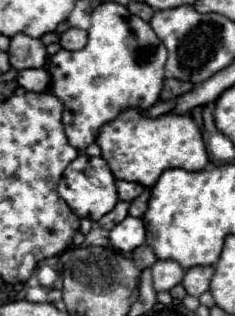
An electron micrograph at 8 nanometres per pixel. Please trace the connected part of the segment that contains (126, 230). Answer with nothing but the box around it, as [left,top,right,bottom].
[109,216,145,252]

